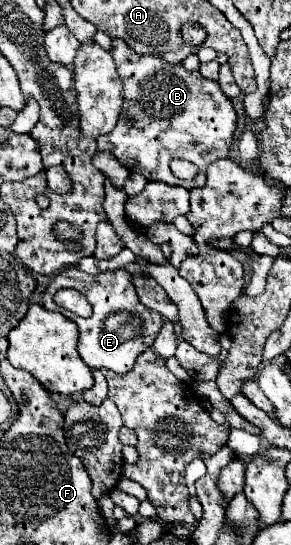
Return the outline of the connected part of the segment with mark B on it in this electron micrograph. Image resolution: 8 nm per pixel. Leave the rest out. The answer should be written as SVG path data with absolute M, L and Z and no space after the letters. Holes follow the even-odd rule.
M112 40L112 58L118 66L118 74L124 82L124 106L120 112L120 120L116 122L114 130L98 136L98 150L108 150L116 156L116 160L126 166L130 172L142 174L146 180L160 180L172 186L184 186L184 188L196 188L196 186L204 186L206 182L206 168L220 160L220 158L228 158L230 154L230 146L234 140L234 132L238 126L238 116L236 110L230 102L230 98L224 96L222 88L218 82L204 78L198 70L188 72L182 64L168 64L164 60L160 60L158 56L140 56L136 54L124 40ZM134 118L136 124L130 126L128 120ZM180 158L180 160L188 160L192 164L198 166L198 174L194 180L180 180L172 174L170 170L170 160Z

